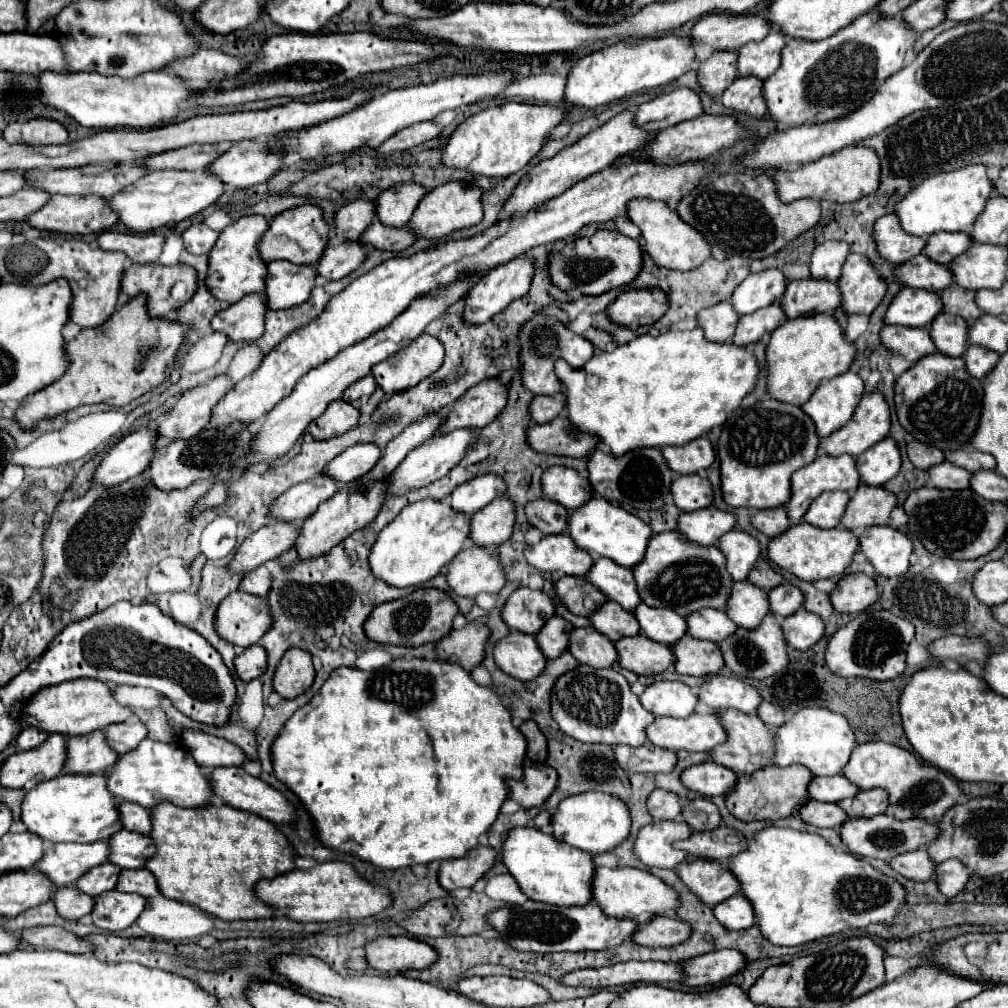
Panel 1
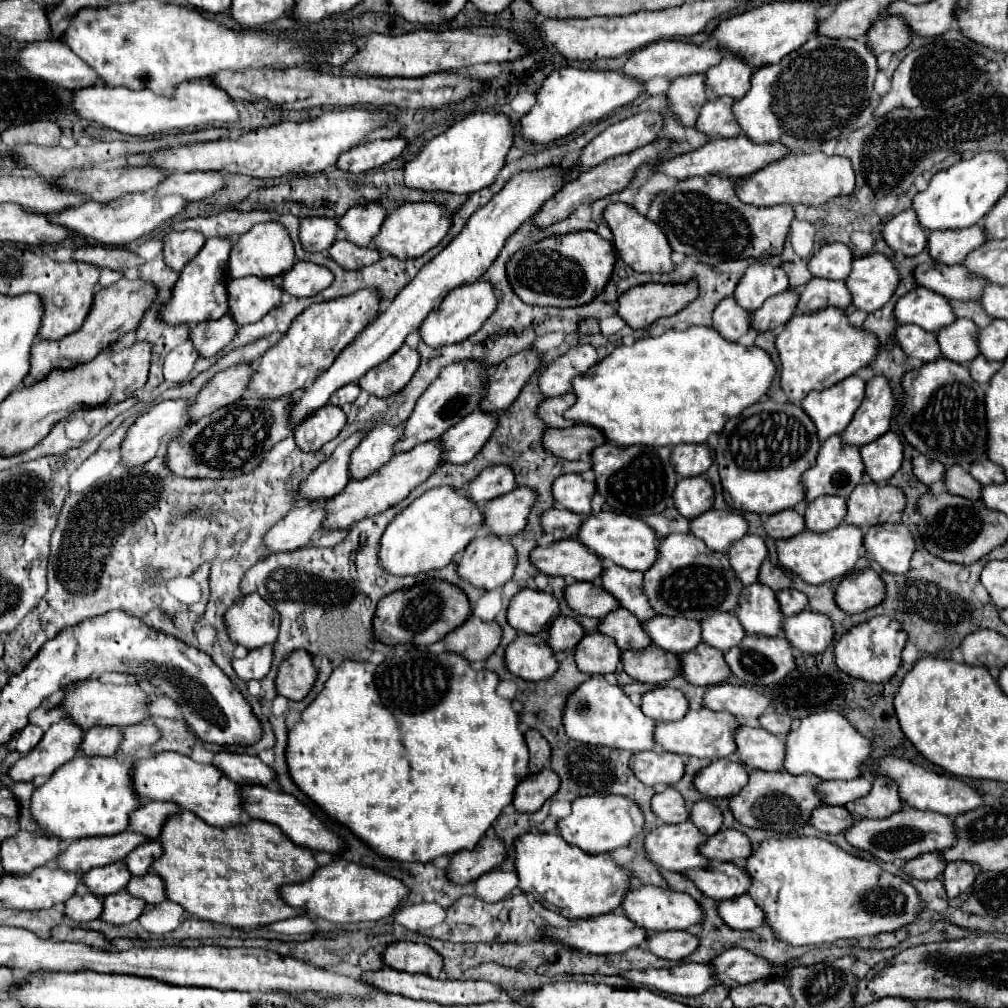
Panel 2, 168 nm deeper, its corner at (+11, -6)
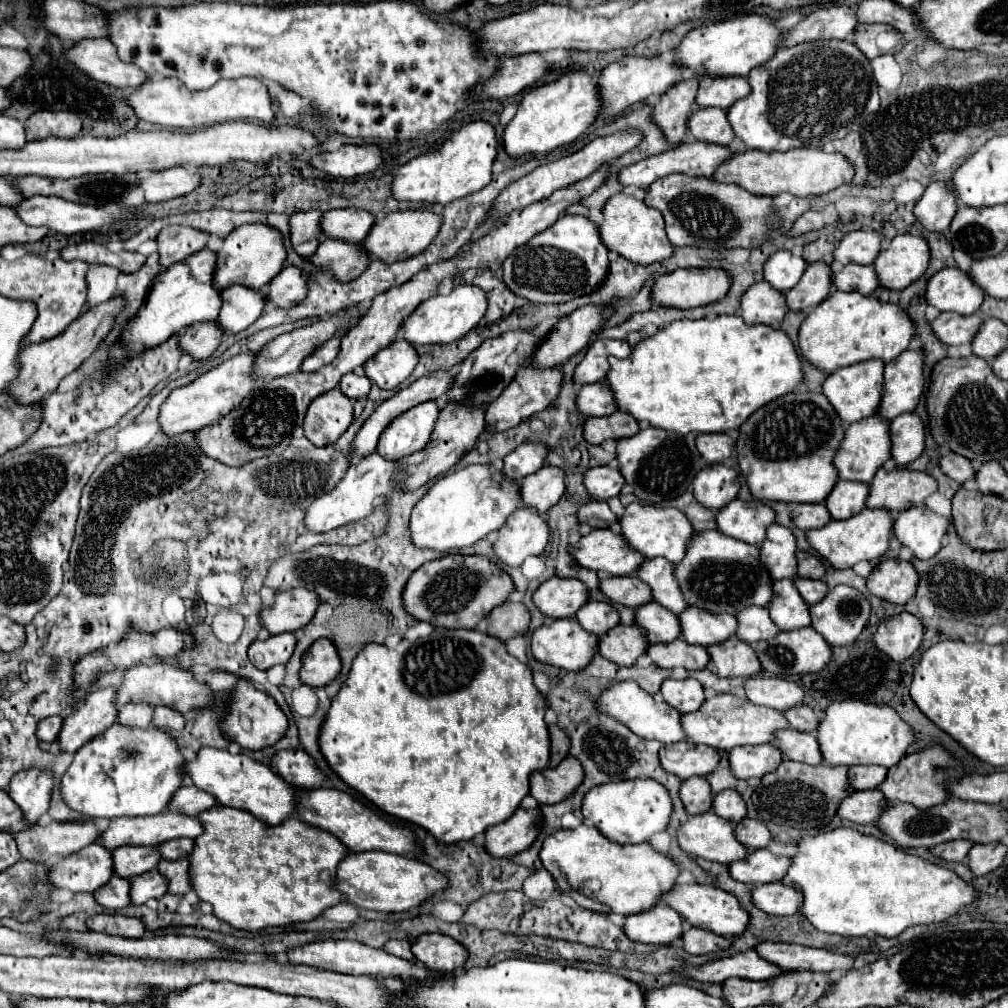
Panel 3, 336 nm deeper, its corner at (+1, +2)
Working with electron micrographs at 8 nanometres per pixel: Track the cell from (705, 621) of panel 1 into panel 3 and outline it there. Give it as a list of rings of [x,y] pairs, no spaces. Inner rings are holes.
[[[750,607],[738,615],[736,637],[740,637],[742,641],[746,641],[750,645],[770,639],[776,633],[780,633],[780,629],[772,623],[768,609],[764,609],[764,607]]]

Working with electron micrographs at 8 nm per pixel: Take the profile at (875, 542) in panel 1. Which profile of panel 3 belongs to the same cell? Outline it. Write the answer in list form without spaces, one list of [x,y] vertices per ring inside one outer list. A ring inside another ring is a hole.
[[[918,505],[898,515],[894,521],[894,535],[902,545],[910,547],[918,559],[930,559],[940,551],[950,525],[952,517],[944,517],[930,511],[926,505]]]

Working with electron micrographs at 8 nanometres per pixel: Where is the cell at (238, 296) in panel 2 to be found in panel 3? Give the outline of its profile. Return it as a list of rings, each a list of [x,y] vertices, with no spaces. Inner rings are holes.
[[[242,285],[228,287],[222,291],[222,309],[216,323],[226,335],[238,333],[260,317],[264,305],[266,299],[258,291]]]

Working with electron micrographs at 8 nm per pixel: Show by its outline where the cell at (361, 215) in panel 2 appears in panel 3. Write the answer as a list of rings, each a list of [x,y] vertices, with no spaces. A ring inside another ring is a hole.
[[[334,209],[326,211],[320,219],[320,229],[330,239],[342,239],[358,245],[366,239],[374,225],[374,215],[362,209]]]

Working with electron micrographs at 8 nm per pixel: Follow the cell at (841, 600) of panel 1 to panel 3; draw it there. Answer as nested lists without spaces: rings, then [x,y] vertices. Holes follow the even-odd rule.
[[[882,559],[868,577],[868,589],[880,599],[904,605],[916,595],[918,571],[910,561]]]

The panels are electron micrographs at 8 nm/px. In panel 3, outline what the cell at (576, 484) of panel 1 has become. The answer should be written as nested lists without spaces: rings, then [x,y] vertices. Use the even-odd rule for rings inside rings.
[[[608,465],[606,467],[594,467],[594,469],[590,469],[584,475],[584,483],[586,483],[588,493],[594,499],[600,499],[600,501],[608,501],[612,497],[618,497],[622,487],[624,487],[620,469],[612,469]]]

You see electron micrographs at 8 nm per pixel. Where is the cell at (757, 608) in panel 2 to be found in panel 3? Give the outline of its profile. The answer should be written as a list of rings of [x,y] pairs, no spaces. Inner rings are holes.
[[[790,579],[774,581],[774,601],[768,607],[772,621],[782,631],[802,629],[808,627],[810,621],[810,607],[802,601],[796,585]]]

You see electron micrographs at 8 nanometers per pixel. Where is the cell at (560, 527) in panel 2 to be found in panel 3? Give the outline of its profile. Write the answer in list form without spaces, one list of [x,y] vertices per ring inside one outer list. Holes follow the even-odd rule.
[[[590,501],[578,509],[578,519],[592,527],[610,527],[618,523],[618,515],[610,511],[606,501]]]

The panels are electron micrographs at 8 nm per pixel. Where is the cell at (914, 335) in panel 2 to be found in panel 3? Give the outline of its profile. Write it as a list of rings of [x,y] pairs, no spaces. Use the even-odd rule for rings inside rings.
[[[940,313],[932,321],[932,329],[942,343],[954,347],[960,343],[970,343],[974,333],[978,333],[982,321],[982,315],[976,313],[972,317],[962,317],[958,313]]]

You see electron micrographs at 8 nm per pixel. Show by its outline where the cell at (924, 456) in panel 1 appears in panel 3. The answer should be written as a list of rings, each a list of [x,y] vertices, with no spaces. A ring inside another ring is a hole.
[[[944,451],[942,459],[940,459],[940,469],[948,477],[952,477],[954,481],[958,481],[960,485],[964,481],[968,481],[968,479],[974,479],[974,473],[976,473],[976,469],[974,469],[974,465],[972,465],[970,459],[960,457],[958,453],[952,453],[952,451]]]

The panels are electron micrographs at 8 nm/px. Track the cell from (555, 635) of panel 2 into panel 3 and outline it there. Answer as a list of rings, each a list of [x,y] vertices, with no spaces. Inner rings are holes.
[[[588,601],[578,613],[576,613],[578,623],[588,629],[590,633],[602,635],[616,627],[620,623],[620,615],[614,605],[602,603],[602,601]]]

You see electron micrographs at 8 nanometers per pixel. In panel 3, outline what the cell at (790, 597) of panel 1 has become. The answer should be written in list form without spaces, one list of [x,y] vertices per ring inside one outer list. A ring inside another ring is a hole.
[[[796,577],[794,579],[794,585],[796,589],[800,591],[802,599],[808,603],[808,605],[814,605],[818,601],[822,601],[828,593],[828,585],[824,581],[814,581],[814,579],[802,579],[802,577]]]

